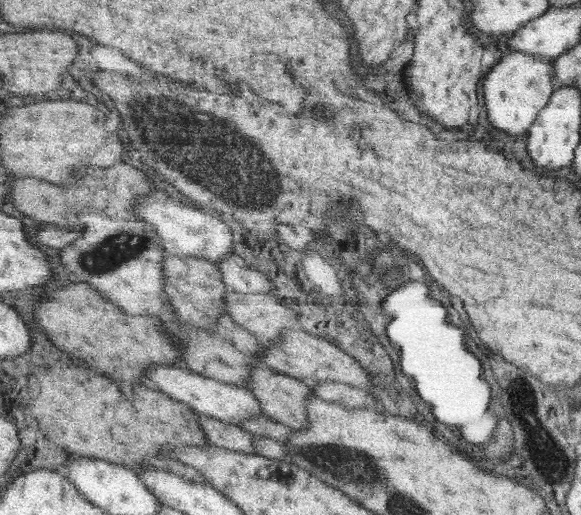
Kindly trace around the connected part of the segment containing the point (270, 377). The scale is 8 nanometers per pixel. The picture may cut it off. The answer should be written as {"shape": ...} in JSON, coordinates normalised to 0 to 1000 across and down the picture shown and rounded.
{"shape":[[[458,705],[435,711],[435,724],[432,724],[432,736],[425,746],[425,753],[439,765],[439,773],[448,777],[456,806],[472,812],[477,819],[494,823],[494,827],[518,833],[532,829],[528,779],[532,779],[534,769],[542,769],[532,751],[530,740],[494,730],[489,720],[465,715]]]}

